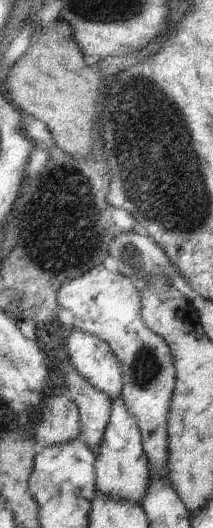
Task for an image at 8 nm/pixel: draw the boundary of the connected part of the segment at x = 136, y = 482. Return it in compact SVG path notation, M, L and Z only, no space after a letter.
M120 397L110 399L111 411L109 421L103 431L101 447L97 449L97 455L93 458L93 471L95 471L95 491L99 491L105 497L141 503L147 483L149 472L147 458L142 450L140 433L135 418L129 415L127 407Z

